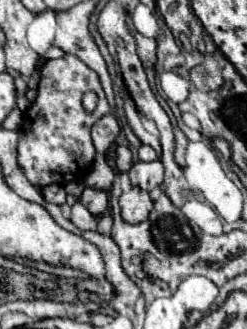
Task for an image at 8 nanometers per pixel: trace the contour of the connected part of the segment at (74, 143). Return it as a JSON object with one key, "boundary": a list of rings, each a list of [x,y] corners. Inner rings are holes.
{"boundary":[[[64,54],[58,60],[48,60],[40,70],[38,96],[24,112],[20,140],[18,140],[18,166],[30,184],[42,192],[50,184],[82,182],[90,172],[96,158],[96,148],[90,136],[90,128],[104,114],[110,114],[110,106],[102,92],[98,76],[78,60],[78,56]],[[86,92],[98,94],[98,104],[94,112],[86,112],[82,106],[82,96]]]}

